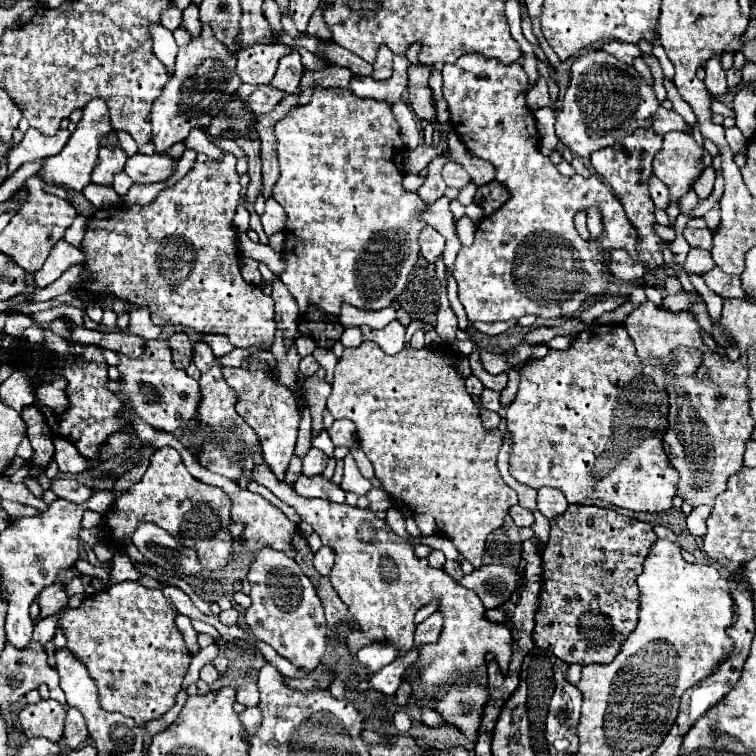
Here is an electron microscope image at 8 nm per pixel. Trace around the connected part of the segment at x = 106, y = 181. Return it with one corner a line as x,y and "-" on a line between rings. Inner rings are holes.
108,146
100,148
98,162
94,166
96,170
92,172
92,184
112,186
114,174
124,170
124,162
126,162
126,154
122,148
114,148
114,150
110,150

